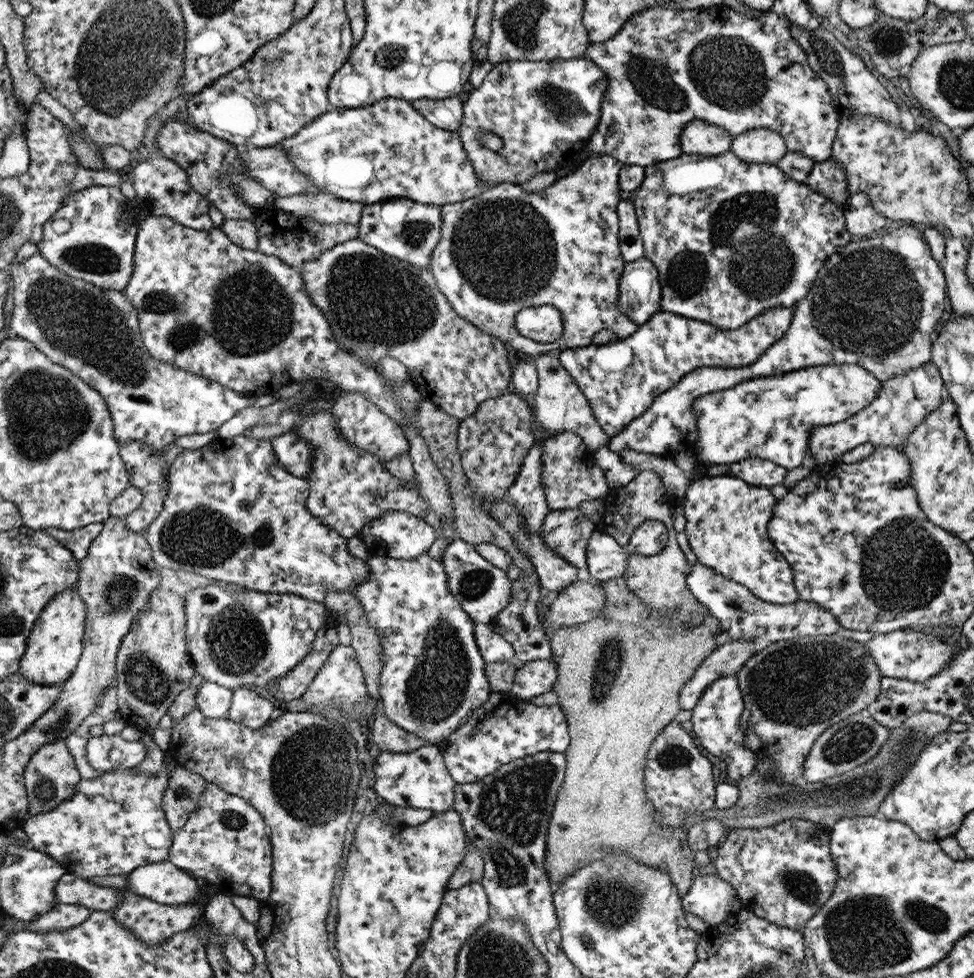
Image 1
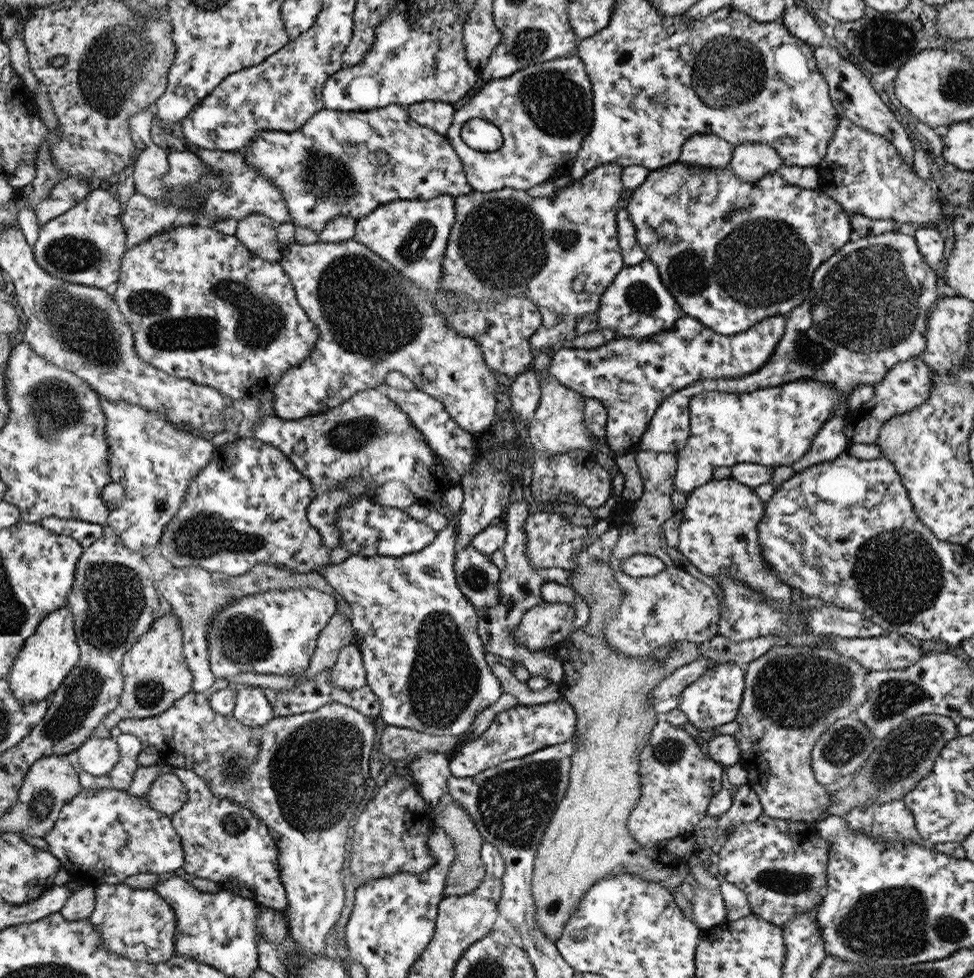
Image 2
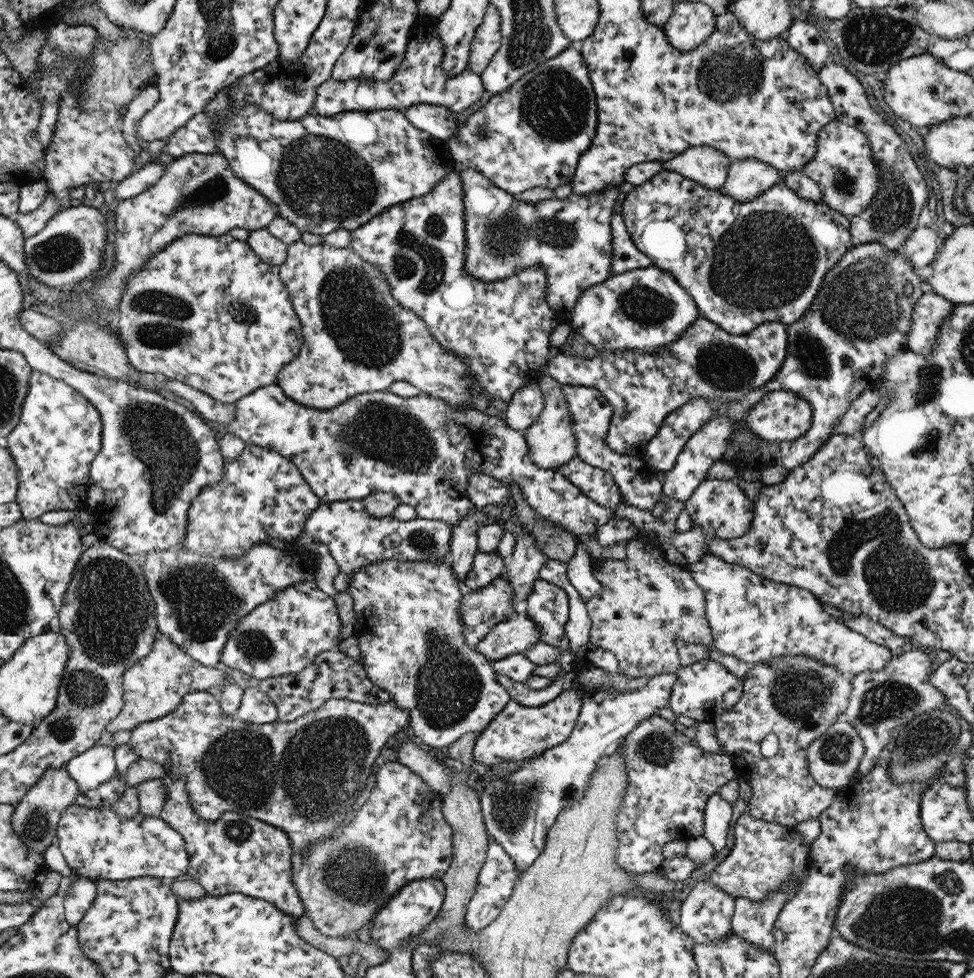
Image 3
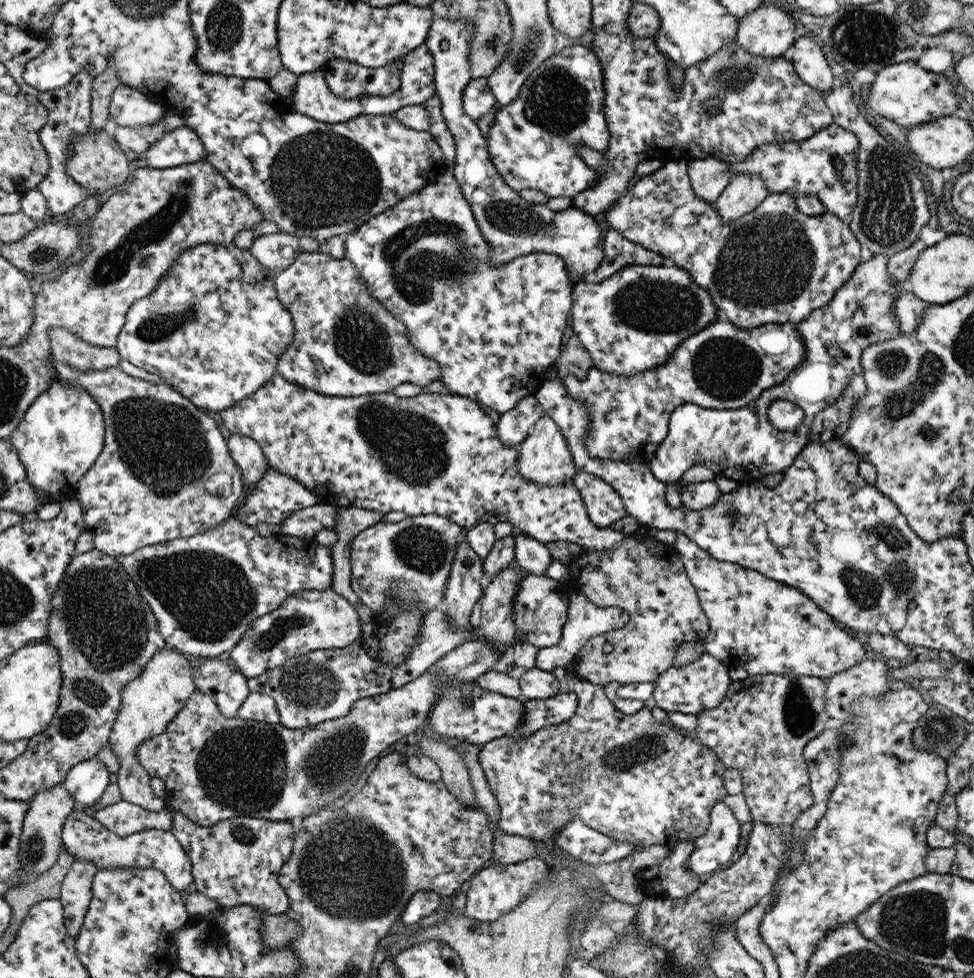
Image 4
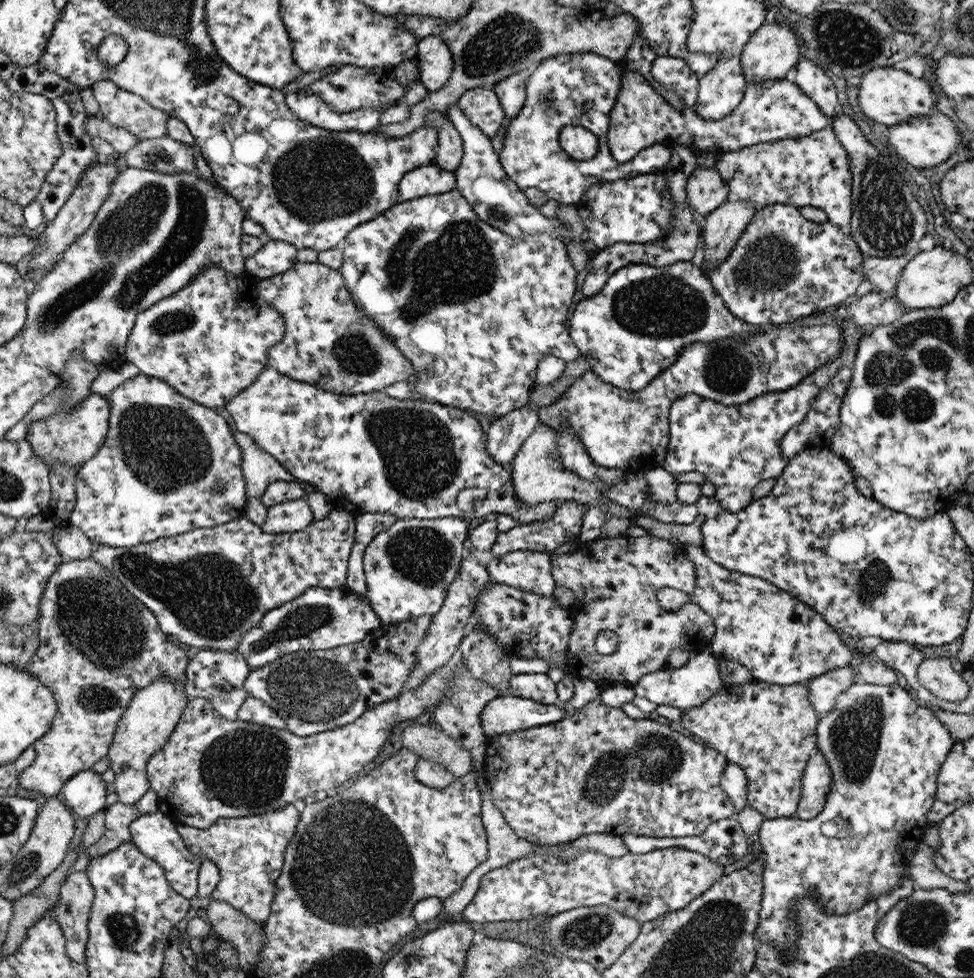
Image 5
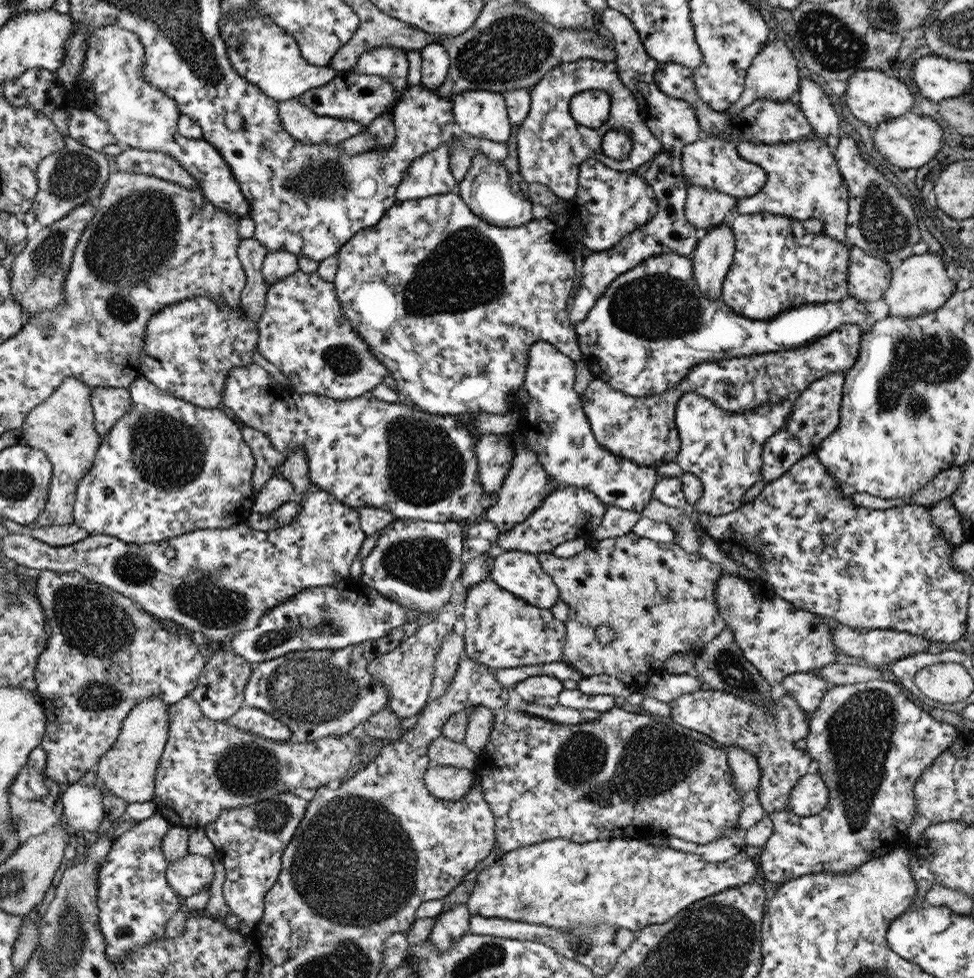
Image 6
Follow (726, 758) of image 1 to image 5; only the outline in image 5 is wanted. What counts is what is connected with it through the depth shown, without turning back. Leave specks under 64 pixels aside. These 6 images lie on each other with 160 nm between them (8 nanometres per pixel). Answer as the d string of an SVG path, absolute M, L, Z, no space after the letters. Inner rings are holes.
M692 649L684 666L677 669L664 666L660 670L646 674L637 682L634 690L635 696L645 698L656 705L667 705L684 711L706 703L724 685L720 676L718 658L708 649Z

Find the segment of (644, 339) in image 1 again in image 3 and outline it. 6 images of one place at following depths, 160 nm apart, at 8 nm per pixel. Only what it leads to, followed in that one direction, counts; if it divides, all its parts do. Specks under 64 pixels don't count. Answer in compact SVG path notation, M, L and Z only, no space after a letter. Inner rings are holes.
M704 317L696 319L674 342L660 347L654 354L632 349L599 352L593 358L565 354L561 350L543 366L543 376L562 384L592 387L600 391L612 405L613 413L604 444L614 452L630 457L643 457L645 450L658 436L664 418L692 397L714 397L724 402L739 401L748 391L771 381L780 370L788 348L787 325L770 321L745 335L728 334Z

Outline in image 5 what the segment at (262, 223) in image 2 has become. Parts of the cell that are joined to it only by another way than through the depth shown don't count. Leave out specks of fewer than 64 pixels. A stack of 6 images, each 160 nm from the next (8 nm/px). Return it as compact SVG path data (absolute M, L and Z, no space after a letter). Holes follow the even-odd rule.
M264 241L262 248L248 257L247 271L259 279L284 274L297 262L297 248L284 241Z

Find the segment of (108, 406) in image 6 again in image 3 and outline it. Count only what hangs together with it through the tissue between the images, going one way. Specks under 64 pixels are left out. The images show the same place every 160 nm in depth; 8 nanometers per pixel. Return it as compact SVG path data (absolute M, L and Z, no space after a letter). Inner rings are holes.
M39 370L31 372L19 425L3 441L8 451L12 450L12 459L16 458L20 486L19 497L15 501L19 504L24 519L38 519L44 513L54 510L76 511L76 508L86 508L86 490L90 486L91 466L102 452L102 436L102 415L85 395L62 379Z

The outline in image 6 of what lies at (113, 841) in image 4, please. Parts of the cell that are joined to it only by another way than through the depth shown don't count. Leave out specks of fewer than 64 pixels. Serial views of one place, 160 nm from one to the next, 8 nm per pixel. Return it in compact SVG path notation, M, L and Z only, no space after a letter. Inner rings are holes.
M185 854L168 867L167 877L176 894L180 897L192 897L210 887L214 878L212 861L199 854Z

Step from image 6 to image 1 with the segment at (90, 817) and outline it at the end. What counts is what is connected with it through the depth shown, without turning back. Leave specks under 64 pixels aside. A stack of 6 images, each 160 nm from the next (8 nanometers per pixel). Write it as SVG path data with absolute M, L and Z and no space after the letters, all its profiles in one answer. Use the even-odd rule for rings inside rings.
M120 734L94 736L87 742L87 758L100 772L136 767L146 755L142 741L124 740Z

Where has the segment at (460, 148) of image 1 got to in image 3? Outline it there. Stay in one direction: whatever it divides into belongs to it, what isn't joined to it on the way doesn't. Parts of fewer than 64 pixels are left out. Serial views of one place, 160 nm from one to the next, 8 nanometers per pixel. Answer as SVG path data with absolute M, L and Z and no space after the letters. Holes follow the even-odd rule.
M221 90L219 94L203 110L204 114L213 118L217 133L219 134L219 148L217 152L228 158L230 165L237 177L243 179L249 185L259 190L265 197L268 197L276 206L279 206L279 214L289 223L294 224L301 232L312 232L312 234L328 234L336 229L348 229L353 231L355 228L367 224L374 217L378 217L391 206L400 205L403 202L410 201L411 198L424 197L435 188L440 181L448 177L455 170L455 161L451 157L451 151L447 149L447 141L436 138L428 134L428 131L420 130L404 114L404 110L375 110L375 111L346 111L334 116L320 116L310 114L299 118L299 120L278 120L266 110L262 110L255 104L247 104L244 108L235 108L233 98Z

